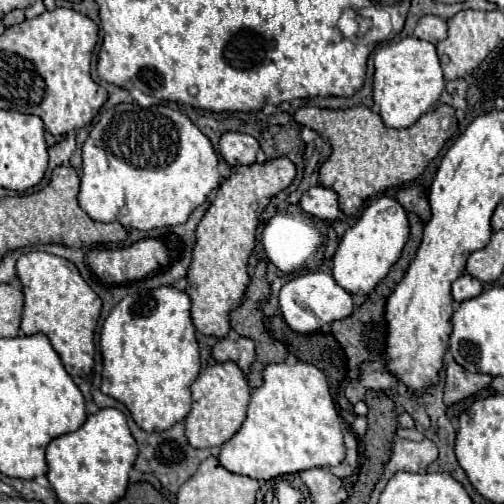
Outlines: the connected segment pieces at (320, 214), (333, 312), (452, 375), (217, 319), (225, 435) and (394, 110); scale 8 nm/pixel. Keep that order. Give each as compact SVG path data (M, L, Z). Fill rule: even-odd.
M316 185L312 189L308 189L302 199L300 199L300 207L324 221L332 221L338 217L340 209L338 209L338 195L332 189L326 189L322 185Z
M312 271L304 273L300 277L294 277L280 289L280 311L284 315L284 321L294 329L296 333L314 333L320 331L322 327L330 325L332 321L346 319L352 315L354 303L352 295L344 291L332 275L322 273L322 271Z
M452 361L446 369L446 385L444 385L444 403L454 405L492 383L490 375L484 373L470 373L456 361Z
M278 157L266 163L232 167L232 175L218 187L210 209L196 229L196 247L186 287L186 293L192 299L192 321L202 335L222 339L230 333L230 311L242 305L250 283L248 257L254 251L258 219L270 199L286 189L294 177L294 163L288 157Z
M216 363L200 373L200 377L192 385L192 411L188 413L186 437L188 443L196 449L220 447L242 427L246 419L246 409L250 401L250 385L246 375L240 371L236 363Z
M406 37L398 43L380 47L374 55L374 65L374 109L382 117L384 125L392 129L414 125L440 99L446 85L436 47L416 37Z

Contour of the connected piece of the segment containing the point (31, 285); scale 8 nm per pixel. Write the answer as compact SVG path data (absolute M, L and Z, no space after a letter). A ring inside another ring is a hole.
M32 251L18 259L16 269L24 285L22 331L26 335L44 333L60 355L66 371L72 377L86 377L94 367L94 329L102 311L100 297L80 277L76 265L68 259L44 251Z

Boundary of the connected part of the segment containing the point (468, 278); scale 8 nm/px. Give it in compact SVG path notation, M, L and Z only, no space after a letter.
M464 273L462 277L458 277L452 285L452 297L454 301L466 301L472 297L478 297L482 293L482 283L478 279L474 279L472 275Z

